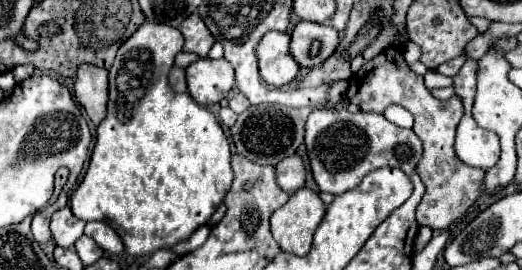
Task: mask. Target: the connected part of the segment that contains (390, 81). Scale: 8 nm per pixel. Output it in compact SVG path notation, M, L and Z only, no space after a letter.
M390 45L370 63L366 63L366 67L362 67L362 71L352 77L346 97L350 103L356 103L362 111L382 113L388 105L398 103L414 115L414 131L424 141L424 155L418 167L418 173L426 183L426 195L422 197L416 209L416 221L420 225L428 225L430 229L446 229L460 215L464 215L466 209L482 195L482 175L486 171L462 163L454 151L454 131L460 117L464 115L462 99L458 99L458 95L450 97L448 101L432 97L424 85L424 77L414 73L404 61L400 47Z

